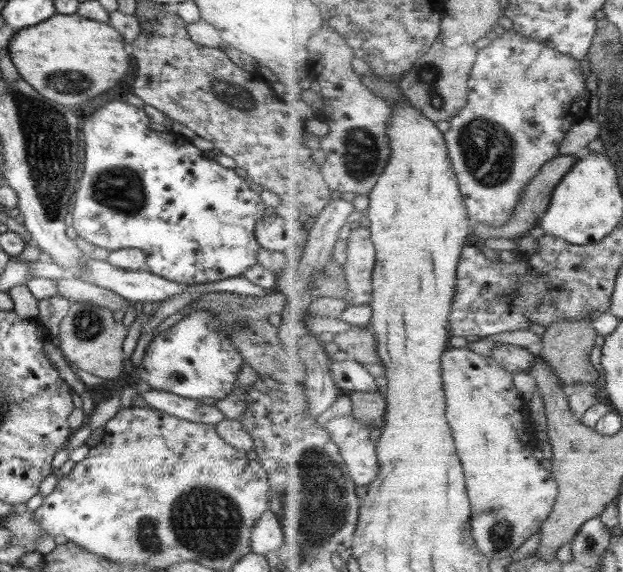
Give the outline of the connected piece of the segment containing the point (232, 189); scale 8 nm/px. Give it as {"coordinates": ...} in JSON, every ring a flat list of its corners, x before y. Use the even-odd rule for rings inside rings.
{"coordinates":[[112,101,106,103,102,109,94,111,82,127,82,141,84,141,84,163,82,163,82,177,77,182,73,192,71,226,77,233,77,241,86,249,102,247,112,250,124,248,141,249,144,252,146,261,145,269,154,275,176,283,203,284,220,281,229,277,240,276,246,267,257,263,255,258,256,243,253,231,257,219,265,216,269,210,262,204,259,192,248,179,241,178,232,169,224,169,213,159,204,156,191,141,182,136,172,133,159,133,149,129,150,121,144,115,143,109,138,109,128,103]]}

